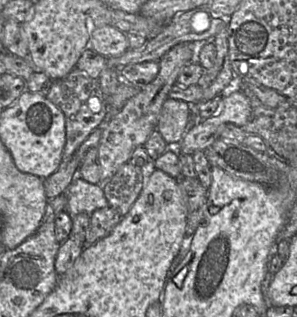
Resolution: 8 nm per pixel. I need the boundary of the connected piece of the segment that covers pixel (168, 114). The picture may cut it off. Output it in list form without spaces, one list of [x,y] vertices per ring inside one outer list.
[[[168,98],[160,112],[156,130],[166,144],[180,143],[187,131],[189,105],[180,100]]]

